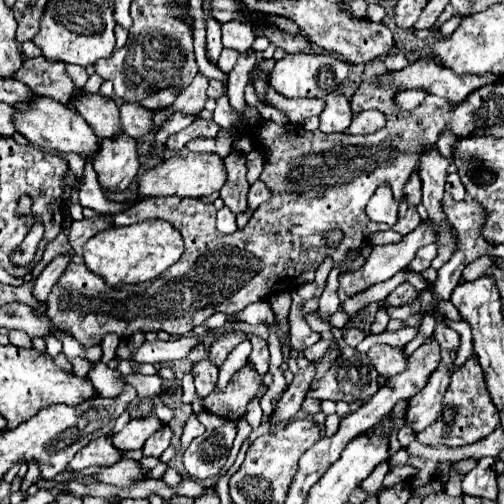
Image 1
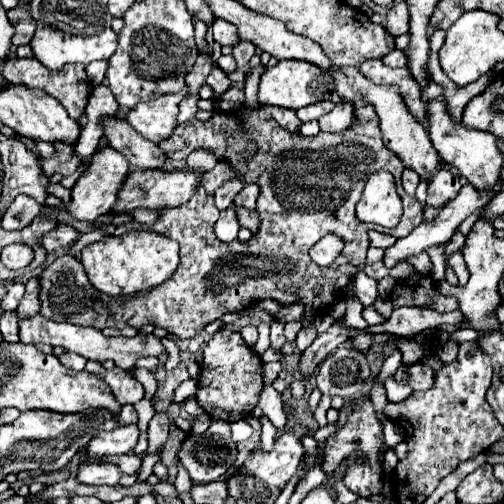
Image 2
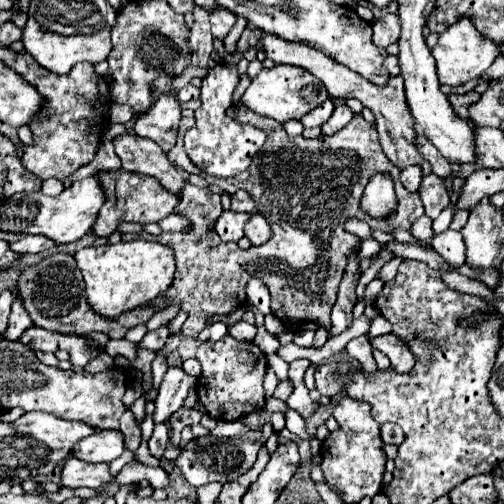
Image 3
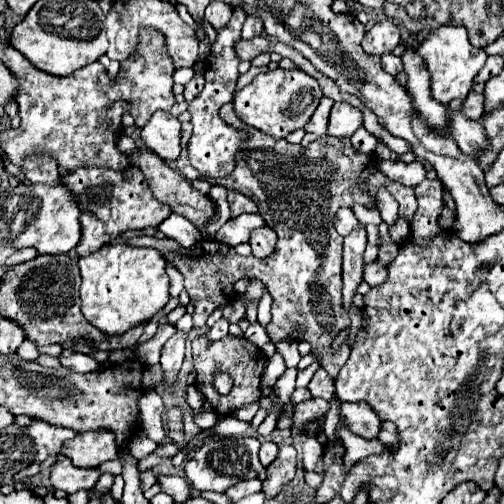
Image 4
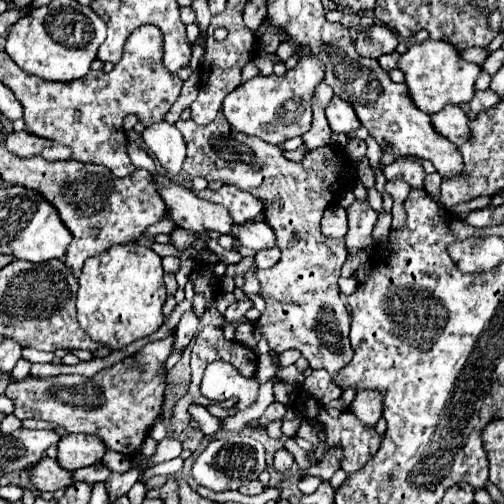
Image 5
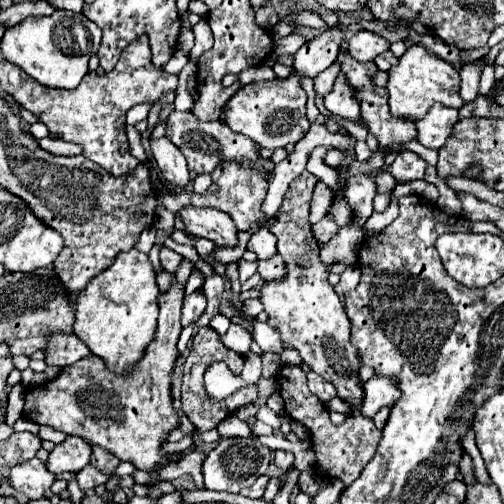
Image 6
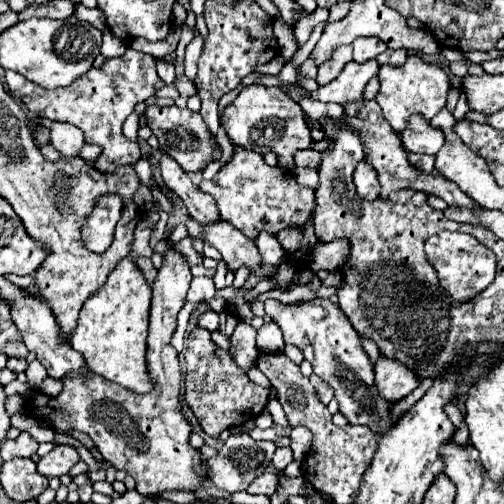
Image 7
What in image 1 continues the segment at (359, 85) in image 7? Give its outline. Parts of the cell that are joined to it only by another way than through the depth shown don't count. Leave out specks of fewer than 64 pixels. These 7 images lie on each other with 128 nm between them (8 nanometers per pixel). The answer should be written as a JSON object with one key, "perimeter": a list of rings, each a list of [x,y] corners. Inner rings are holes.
{"perimeter":[[[338,90],[332,92],[332,96],[326,96],[326,108],[320,114],[320,130],[326,134],[332,132],[346,132],[352,120],[352,110],[344,94]]]}

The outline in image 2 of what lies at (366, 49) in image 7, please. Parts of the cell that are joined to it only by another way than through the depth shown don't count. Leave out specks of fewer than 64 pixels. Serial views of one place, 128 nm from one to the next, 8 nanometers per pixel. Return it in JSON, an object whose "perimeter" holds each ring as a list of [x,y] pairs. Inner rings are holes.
{"perimeter":[[[396,2],[390,10],[388,10],[388,18],[386,18],[386,30],[388,34],[392,34],[394,38],[400,34],[408,32],[408,6],[406,2]]]}

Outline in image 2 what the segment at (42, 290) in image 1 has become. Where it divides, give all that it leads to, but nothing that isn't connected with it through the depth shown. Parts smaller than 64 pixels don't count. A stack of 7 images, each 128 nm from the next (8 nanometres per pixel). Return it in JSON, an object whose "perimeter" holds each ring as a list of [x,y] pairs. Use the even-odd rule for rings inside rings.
{"perimeter":[[[30,278],[26,282],[26,292],[24,292],[24,298],[20,300],[16,312],[18,312],[18,318],[26,318],[26,316],[36,316],[40,312],[40,300],[38,300],[38,292],[40,292],[40,286],[38,286],[38,280],[36,278]]]}

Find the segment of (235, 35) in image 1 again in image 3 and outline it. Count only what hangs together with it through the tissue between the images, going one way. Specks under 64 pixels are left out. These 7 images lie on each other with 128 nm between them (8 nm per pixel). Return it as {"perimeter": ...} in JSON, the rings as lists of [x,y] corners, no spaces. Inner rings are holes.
{"perimeter":[[[216,8],[216,12],[210,12],[210,22],[212,22],[212,36],[224,40],[224,36],[230,32],[232,24],[236,22],[236,14],[224,8]]]}

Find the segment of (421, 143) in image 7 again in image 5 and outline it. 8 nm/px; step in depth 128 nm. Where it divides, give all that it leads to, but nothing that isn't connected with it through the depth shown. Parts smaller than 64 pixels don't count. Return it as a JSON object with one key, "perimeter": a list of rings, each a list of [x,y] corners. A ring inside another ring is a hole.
{"perimeter":[[[446,104],[446,108],[432,114],[430,120],[432,120],[432,128],[436,128],[436,132],[440,132],[440,136],[444,136],[446,140],[450,140],[456,146],[464,144],[470,138],[468,118],[462,112],[462,108],[456,104]]]}

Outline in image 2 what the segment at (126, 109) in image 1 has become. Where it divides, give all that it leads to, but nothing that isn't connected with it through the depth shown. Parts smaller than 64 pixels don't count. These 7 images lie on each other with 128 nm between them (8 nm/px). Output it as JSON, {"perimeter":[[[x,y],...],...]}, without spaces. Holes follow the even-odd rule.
{"perimeter":[[[184,88],[172,96],[160,96],[148,104],[138,104],[128,114],[128,124],[154,144],[168,140],[176,128],[178,102],[184,98]]]}

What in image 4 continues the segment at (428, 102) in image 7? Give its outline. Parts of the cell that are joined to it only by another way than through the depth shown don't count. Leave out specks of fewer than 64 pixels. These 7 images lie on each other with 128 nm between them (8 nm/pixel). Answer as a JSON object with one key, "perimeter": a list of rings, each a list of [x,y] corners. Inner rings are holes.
{"perimeter":[[[442,26],[428,34],[428,38],[416,48],[416,52],[422,56],[426,70],[430,72],[430,90],[432,98],[436,98],[440,104],[448,106],[450,100],[460,98],[464,100],[468,92],[472,90],[476,74],[486,64],[486,54],[480,48],[472,48],[468,42],[468,32],[462,26]]]}

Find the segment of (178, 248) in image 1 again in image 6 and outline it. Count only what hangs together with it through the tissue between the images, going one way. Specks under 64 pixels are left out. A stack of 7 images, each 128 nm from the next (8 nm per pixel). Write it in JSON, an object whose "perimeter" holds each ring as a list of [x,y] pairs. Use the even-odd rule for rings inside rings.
{"perimeter":[[[130,250],[130,252],[120,252],[120,256],[116,256],[114,264],[104,270],[102,274],[98,274],[96,278],[92,278],[92,282],[86,286],[84,292],[80,292],[78,302],[76,302],[76,322],[74,322],[74,334],[88,346],[88,350],[102,358],[106,368],[112,370],[114,374],[128,374],[132,370],[132,366],[144,356],[146,346],[150,344],[150,340],[154,338],[156,332],[156,318],[158,318],[158,298],[160,290],[154,282],[154,268],[148,260],[146,254],[138,252],[138,250]]]}

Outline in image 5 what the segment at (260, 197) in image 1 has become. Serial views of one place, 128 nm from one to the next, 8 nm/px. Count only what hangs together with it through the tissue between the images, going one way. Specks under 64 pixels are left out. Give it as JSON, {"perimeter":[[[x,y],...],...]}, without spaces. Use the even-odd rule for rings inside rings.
{"perimeter":[[[224,184],[220,190],[204,190],[202,198],[226,206],[234,224],[244,224],[248,220],[254,220],[262,210],[262,202],[258,198],[254,198],[250,192],[244,192],[228,184]]]}

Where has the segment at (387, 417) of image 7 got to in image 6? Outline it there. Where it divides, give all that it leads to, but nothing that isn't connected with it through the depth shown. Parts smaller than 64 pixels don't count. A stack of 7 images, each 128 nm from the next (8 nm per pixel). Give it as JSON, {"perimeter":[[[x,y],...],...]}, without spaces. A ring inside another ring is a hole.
{"perimeter":[[[304,170],[288,188],[286,198],[282,202],[280,208],[280,216],[278,220],[272,224],[272,232],[278,238],[278,252],[280,256],[286,260],[286,268],[288,268],[288,276],[284,280],[278,282],[264,282],[262,286],[262,304],[268,318],[268,324],[272,328],[276,328],[282,336],[284,348],[296,348],[302,356],[302,360],[316,372],[320,374],[324,380],[332,382],[336,386],[338,398],[344,400],[346,404],[350,404],[352,410],[360,410],[360,400],[364,398],[364,390],[362,390],[362,382],[358,376],[360,370],[360,358],[356,356],[356,348],[352,348],[350,342],[350,320],[344,312],[344,304],[340,302],[338,294],[334,292],[334,288],[328,282],[328,274],[326,274],[326,264],[320,262],[318,254],[320,254],[320,244],[316,242],[316,238],[312,236],[312,228],[308,224],[308,210],[310,210],[310,198],[312,198],[312,190],[314,190],[316,178]]]}

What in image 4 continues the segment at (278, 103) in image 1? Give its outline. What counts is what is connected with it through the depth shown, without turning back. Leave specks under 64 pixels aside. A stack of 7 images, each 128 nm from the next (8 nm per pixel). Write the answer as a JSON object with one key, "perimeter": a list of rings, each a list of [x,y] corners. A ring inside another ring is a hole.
{"perimeter":[[[322,96],[316,112],[312,114],[312,120],[304,126],[304,130],[306,130],[306,132],[314,132],[316,136],[324,136],[324,134],[326,134],[326,126],[328,126],[328,114],[330,114],[332,104],[334,104],[332,98]]]}

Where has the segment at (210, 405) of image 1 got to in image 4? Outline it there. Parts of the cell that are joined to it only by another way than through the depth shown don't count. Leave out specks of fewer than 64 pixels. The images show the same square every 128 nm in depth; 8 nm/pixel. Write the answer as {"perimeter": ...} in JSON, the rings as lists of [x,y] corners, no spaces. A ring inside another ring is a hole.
{"perimeter":[[[198,336],[192,342],[192,354],[194,354],[194,370],[196,370],[196,388],[204,394],[204,398],[214,406],[214,410],[222,416],[229,416],[240,406],[248,402],[260,400],[261,381],[264,366],[266,366],[266,356],[258,346],[248,342],[246,338],[234,338],[234,336],[224,336],[222,340],[210,342],[206,336]],[[216,372],[228,372],[234,378],[234,388],[228,396],[220,396],[212,388],[212,380]]]}

